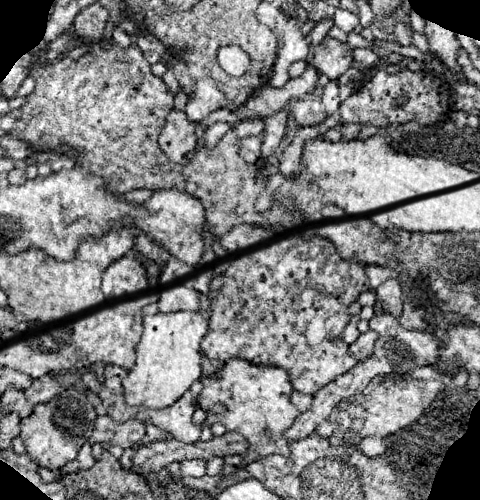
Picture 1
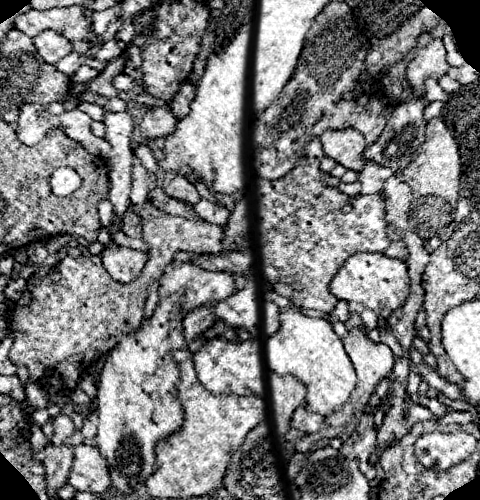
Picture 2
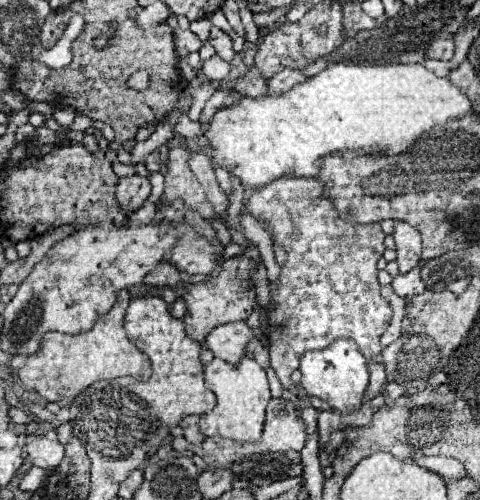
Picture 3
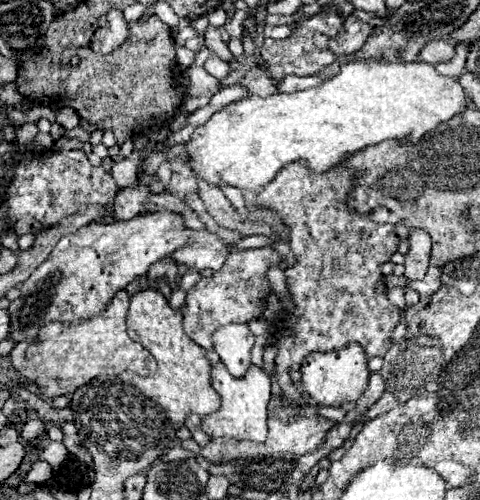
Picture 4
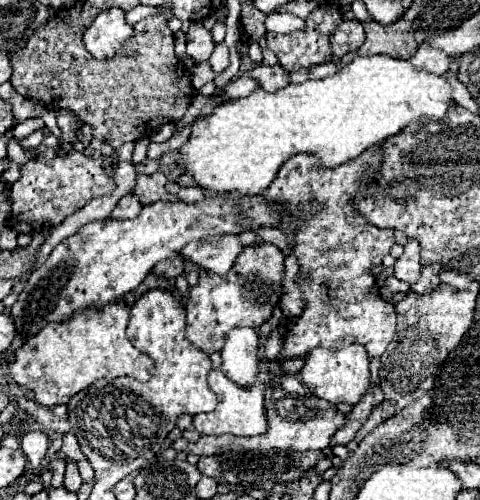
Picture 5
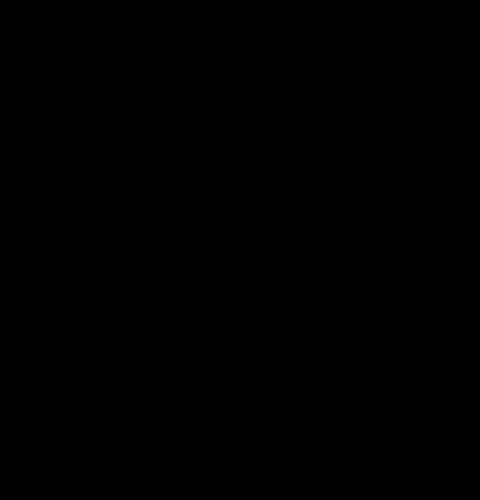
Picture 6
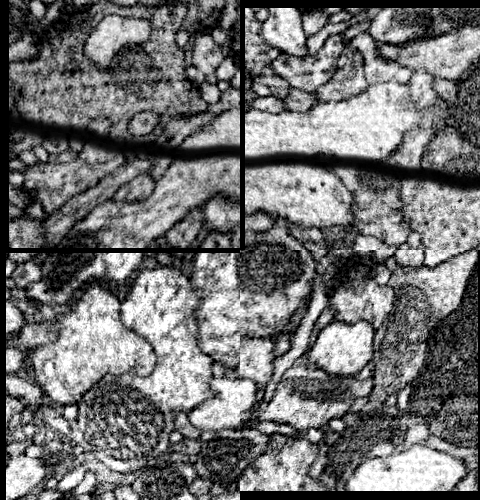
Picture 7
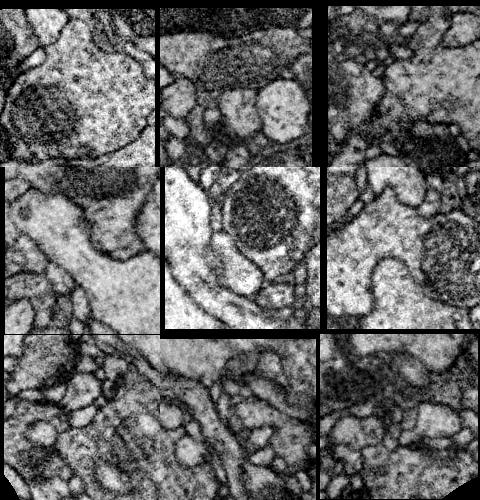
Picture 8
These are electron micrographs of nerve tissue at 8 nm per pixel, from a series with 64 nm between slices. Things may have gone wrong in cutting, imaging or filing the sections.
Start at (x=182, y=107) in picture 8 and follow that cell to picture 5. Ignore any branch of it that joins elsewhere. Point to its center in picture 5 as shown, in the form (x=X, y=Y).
(x=408, y=268)

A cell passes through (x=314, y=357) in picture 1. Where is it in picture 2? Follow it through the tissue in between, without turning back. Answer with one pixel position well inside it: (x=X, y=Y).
(x=296, y=233)

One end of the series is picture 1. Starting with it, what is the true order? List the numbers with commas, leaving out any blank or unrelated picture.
1, 2, 3, 4, 5, 7, 8

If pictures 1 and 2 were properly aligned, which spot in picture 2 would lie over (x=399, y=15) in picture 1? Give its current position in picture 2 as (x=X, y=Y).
(x=80, y=13)

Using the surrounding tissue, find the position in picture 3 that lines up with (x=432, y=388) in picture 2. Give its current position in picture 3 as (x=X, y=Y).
(x=310, y=494)

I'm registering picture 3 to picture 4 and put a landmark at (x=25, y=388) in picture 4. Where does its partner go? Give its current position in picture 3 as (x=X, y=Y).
(x=24, y=395)

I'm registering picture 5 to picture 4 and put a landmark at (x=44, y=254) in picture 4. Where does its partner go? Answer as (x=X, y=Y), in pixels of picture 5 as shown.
(x=42, y=257)

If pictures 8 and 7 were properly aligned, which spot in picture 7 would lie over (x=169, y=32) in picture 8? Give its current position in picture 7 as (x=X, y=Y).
(x=467, y=280)

